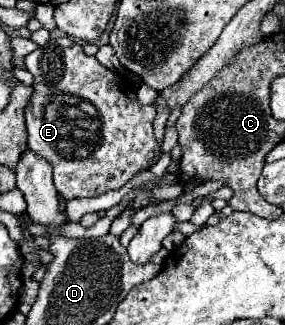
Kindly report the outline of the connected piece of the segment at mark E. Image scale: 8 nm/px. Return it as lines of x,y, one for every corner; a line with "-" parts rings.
58,38
58,50
36,48
24,58
24,66
34,76
32,100
24,110
28,148
42,154
54,166
54,186
64,200
100,196
108,190
116,190
136,172
146,170
156,162
162,146
156,140
152,126
156,118
154,104
140,104
130,82
118,72
104,68
94,56
86,56
76,40

